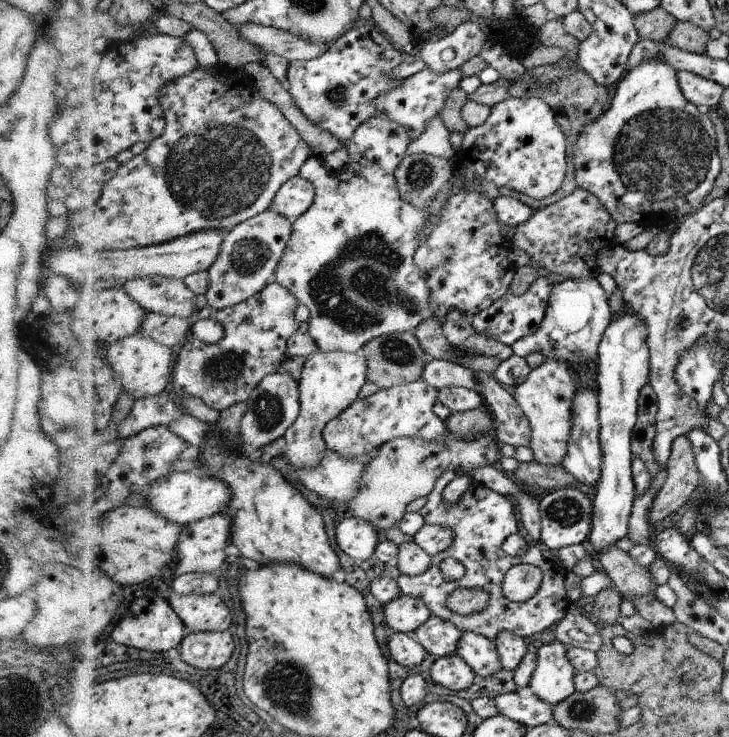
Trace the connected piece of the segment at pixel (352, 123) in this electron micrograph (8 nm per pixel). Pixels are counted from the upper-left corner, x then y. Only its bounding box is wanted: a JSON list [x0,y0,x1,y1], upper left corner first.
[288,21,404,146]

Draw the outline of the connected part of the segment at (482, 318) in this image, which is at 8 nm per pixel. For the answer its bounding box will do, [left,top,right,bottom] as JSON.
[470,277,552,346]

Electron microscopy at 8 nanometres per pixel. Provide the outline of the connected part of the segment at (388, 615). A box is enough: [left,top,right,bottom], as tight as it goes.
[383,594,431,634]

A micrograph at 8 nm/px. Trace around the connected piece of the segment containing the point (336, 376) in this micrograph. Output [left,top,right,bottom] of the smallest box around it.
[285,351,367,469]

